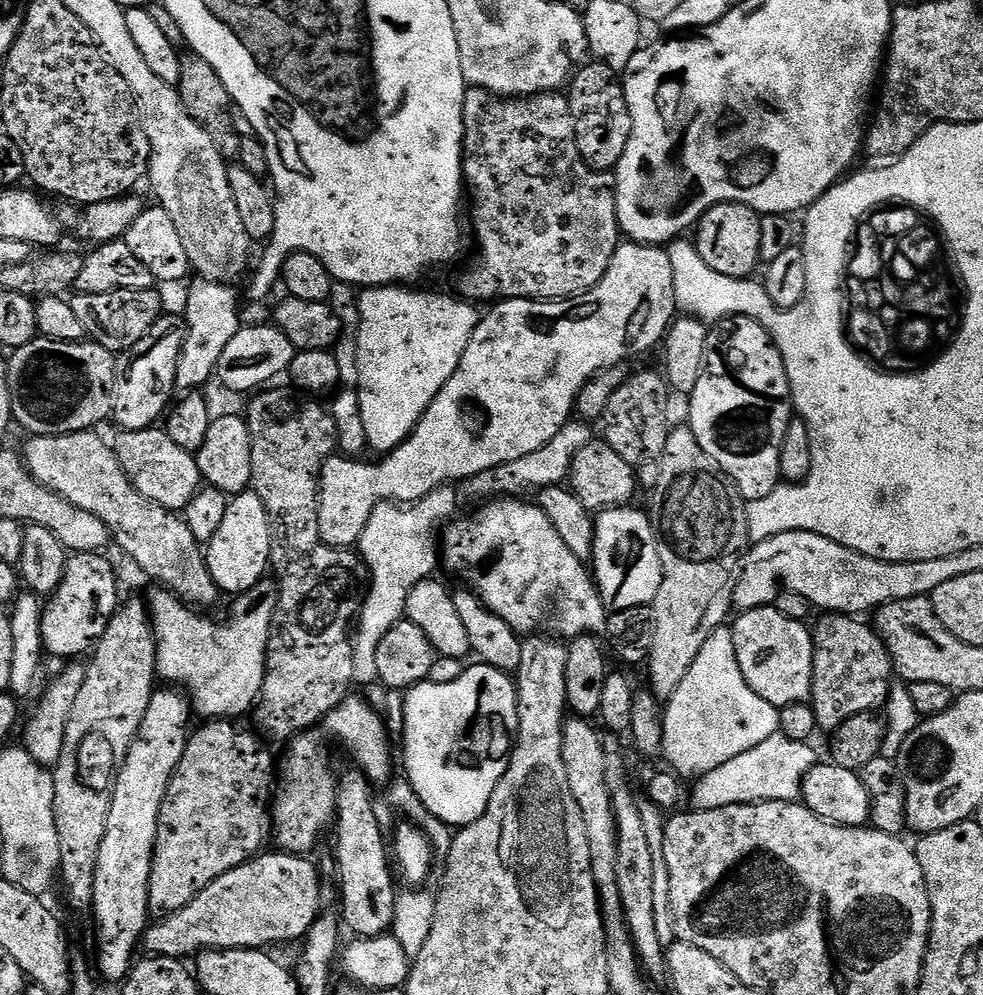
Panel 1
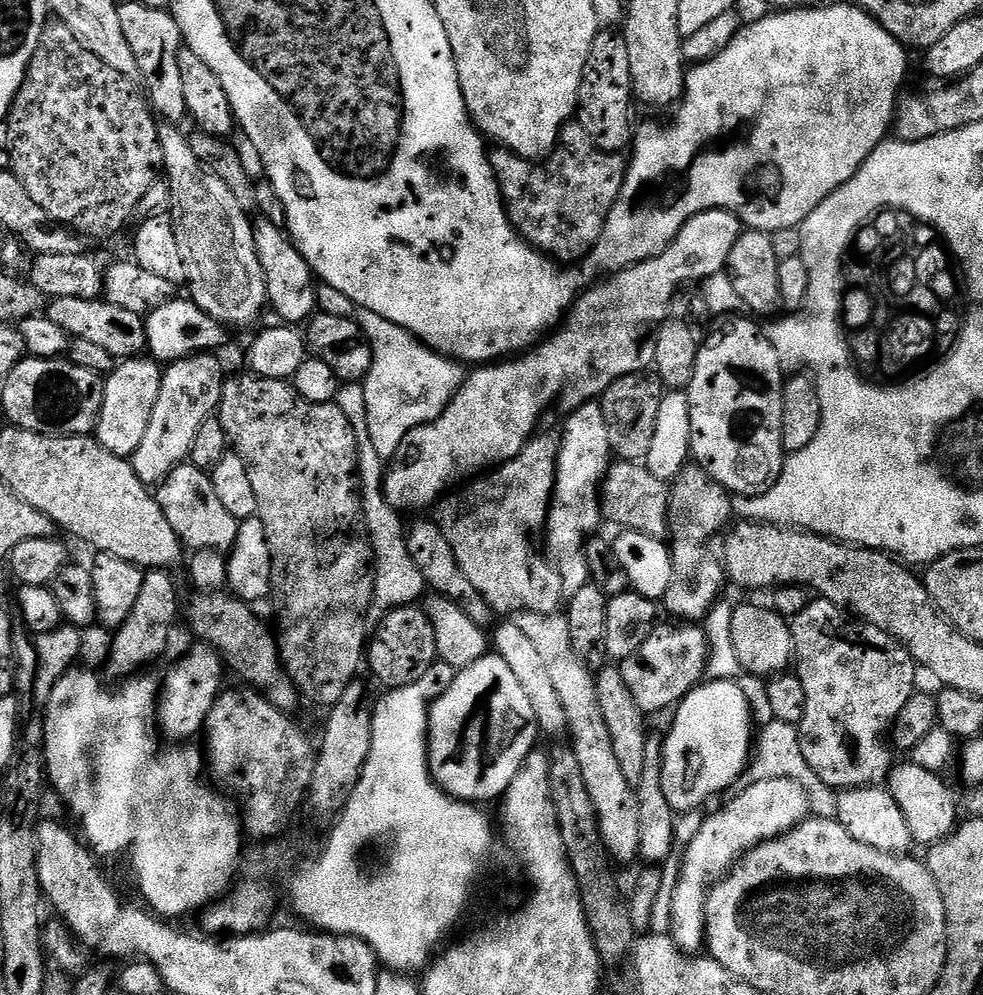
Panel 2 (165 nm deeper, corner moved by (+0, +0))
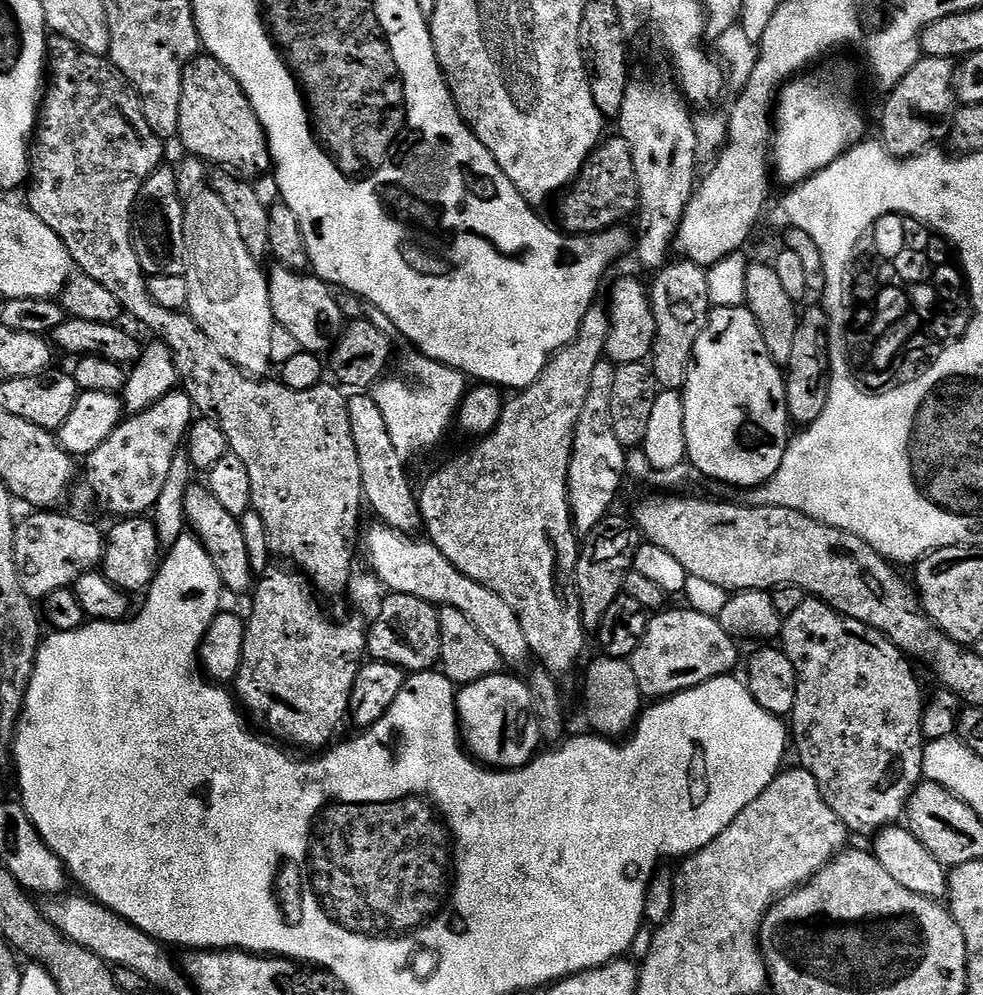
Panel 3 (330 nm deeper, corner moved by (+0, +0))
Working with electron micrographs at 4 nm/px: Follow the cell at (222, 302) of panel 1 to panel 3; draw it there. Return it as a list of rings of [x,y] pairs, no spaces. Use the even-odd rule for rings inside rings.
[[[170,390],[162,399],[154,402],[144,412],[138,412],[129,415],[127,418],[121,419],[120,425],[114,429],[110,434],[110,438],[106,438],[106,442],[102,442],[102,446],[98,446],[98,450],[94,450],[83,461],[84,464],[84,488],[90,495],[96,499],[96,504],[104,512],[113,512],[113,517],[127,518],[129,516],[144,516],[151,513],[152,508],[158,502],[158,490],[162,490],[163,483],[166,482],[166,474],[170,472],[170,462],[173,457],[178,454],[178,451],[183,445],[185,436],[188,435],[188,428],[192,425],[194,419],[194,409],[192,406],[192,399],[184,393],[183,390]]]

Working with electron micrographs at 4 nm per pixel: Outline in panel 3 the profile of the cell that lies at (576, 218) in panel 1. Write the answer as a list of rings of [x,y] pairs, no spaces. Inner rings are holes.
[[[619,138],[605,139],[589,154],[576,179],[559,197],[556,212],[560,215],[559,227],[568,234],[595,234],[619,225],[638,208],[638,193],[634,178],[634,162],[626,142]]]

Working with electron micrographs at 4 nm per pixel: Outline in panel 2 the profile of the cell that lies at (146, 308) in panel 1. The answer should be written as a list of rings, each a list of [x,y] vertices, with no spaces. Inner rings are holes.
[[[58,296],[47,305],[46,314],[50,322],[58,322],[58,326],[62,326],[62,330],[69,337],[94,342],[97,346],[104,347],[114,358],[131,357],[139,353],[146,344],[145,317],[126,306],[116,306],[103,298],[91,300],[84,297]]]

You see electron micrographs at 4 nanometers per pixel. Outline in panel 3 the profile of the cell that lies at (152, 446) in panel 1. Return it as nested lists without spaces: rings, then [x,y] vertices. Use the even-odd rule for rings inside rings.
[[[193,482],[186,490],[186,510],[184,519],[191,535],[200,541],[200,545],[210,554],[210,562],[214,562],[214,570],[218,570],[218,578],[225,589],[232,592],[251,593],[254,588],[254,573],[250,566],[250,554],[246,551],[246,537],[242,535],[240,522],[230,514],[210,494],[207,483]]]

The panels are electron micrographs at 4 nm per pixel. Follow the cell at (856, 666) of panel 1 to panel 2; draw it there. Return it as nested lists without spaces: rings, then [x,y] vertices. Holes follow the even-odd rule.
[[[816,598],[808,603],[806,610],[802,610],[802,614],[798,614],[790,621],[790,627],[792,629],[794,674],[802,682],[802,694],[805,695],[804,713],[798,725],[802,758],[806,758],[808,769],[812,771],[812,775],[817,776],[820,781],[833,790],[866,788],[887,781],[888,773],[892,771],[894,756],[886,744],[885,746],[880,744],[880,739],[882,739],[883,736],[885,739],[886,733],[891,729],[893,721],[898,718],[898,710],[902,710],[902,706],[906,706],[906,702],[910,702],[910,698],[914,694],[914,689],[917,687],[917,685],[915,686],[916,672],[918,673],[917,665],[914,663],[912,657],[909,656],[907,650],[901,648],[895,640],[891,640],[885,632],[877,628],[869,628],[868,625],[863,622],[851,622],[852,624],[847,624],[843,618],[845,619],[838,611],[836,605],[830,603],[829,600]]]

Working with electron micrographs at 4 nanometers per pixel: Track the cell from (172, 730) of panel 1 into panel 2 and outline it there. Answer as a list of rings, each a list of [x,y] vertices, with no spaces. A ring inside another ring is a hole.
[[[196,642],[172,664],[172,669],[162,676],[162,687],[158,692],[156,718],[158,728],[165,737],[196,738],[204,731],[204,723],[220,696],[224,684],[226,665],[219,652],[207,642]],[[224,684],[224,685],[223,685]],[[168,735],[168,736],[167,736]],[[196,736],[196,737],[192,737]]]

